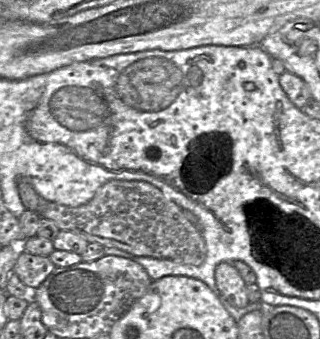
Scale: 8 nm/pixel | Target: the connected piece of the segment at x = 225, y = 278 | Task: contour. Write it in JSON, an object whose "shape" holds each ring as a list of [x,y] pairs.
{"shape":[[[221,262],[215,268],[215,282],[219,291],[236,307],[245,307],[249,300],[247,284],[230,262]]]}

